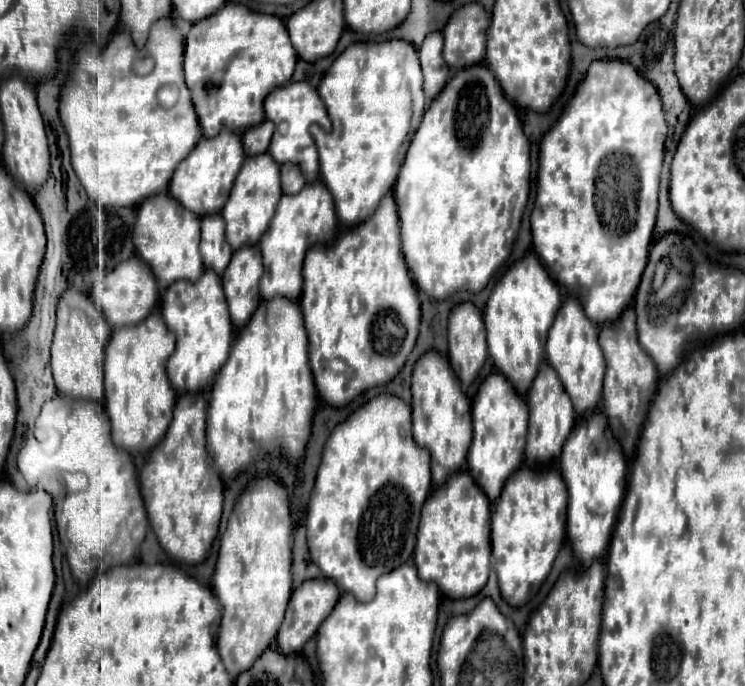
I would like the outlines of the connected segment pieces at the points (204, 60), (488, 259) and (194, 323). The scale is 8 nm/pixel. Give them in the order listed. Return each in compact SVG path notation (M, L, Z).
M225 3L217 13L193 23L191 31L185 37L185 81L199 115L203 135L215 137L221 129L241 133L249 129L249 125L261 123L265 119L263 99L269 95L269 91L291 79L295 63L295 49L289 41L285 23L277 15L253 13L245 5Z
M485 65L457 71L431 101L405 153L393 187L405 261L417 287L431 299L447 299L459 289L481 291L507 259L529 199L529 143L515 105L507 101L497 79Z
M205 269L195 283L177 281L163 291L161 313L167 327L175 333L175 351L167 361L167 373L177 391L203 391L213 385L217 369L225 363L233 341L233 323L229 321L229 305L225 305L225 293L221 277L215 271Z

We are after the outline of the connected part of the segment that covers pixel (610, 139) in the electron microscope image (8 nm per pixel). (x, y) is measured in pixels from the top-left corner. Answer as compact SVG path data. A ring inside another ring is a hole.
M621 59L593 61L561 117L541 139L537 197L531 213L533 249L551 277L581 301L587 317L597 325L617 321L631 303L645 269L655 229L665 139L667 121L655 85Z

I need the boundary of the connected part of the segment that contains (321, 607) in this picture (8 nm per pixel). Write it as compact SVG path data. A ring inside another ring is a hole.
M329 579L303 581L291 595L285 621L281 623L281 629L277 635L277 647L283 653L299 653L303 649L303 645L317 633L317 629L325 621L325 617L333 611L333 605L337 603L337 599L339 599L339 589L337 589L337 585L333 585L333 581L329 581Z

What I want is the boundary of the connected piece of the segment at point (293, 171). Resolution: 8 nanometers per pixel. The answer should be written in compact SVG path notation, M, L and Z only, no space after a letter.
M285 163L281 165L281 187L283 193L299 193L305 187L305 175L299 165Z

